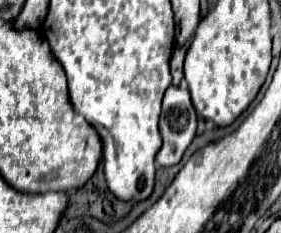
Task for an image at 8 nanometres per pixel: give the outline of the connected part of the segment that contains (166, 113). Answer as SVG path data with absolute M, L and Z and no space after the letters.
M170 85L164 95L160 115L160 135L164 143L156 153L156 161L162 167L176 165L182 159L186 147L196 135L196 123L198 113L190 101L188 89L184 85Z

